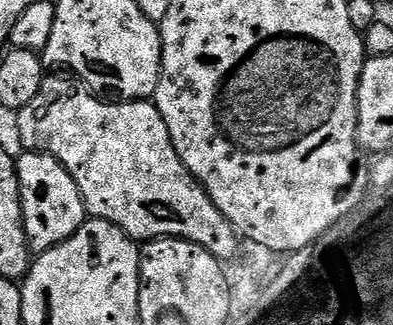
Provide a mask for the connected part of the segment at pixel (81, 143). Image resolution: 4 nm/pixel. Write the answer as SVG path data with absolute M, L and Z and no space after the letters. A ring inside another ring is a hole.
M67 77L68 79L45 78L42 89L24 107L20 108L19 114L19 138L24 138L25 148L35 149L41 153L52 155L56 160L70 172L84 197L84 206L87 214L94 219L105 219L121 229L137 241L151 241L153 239L189 239L191 243L202 245L211 255L225 257L236 247L238 232L233 227L232 222L226 218L222 212L216 208L212 198L204 191L204 187L199 183L191 172L186 169L186 165L180 160L180 154L174 149L170 129L162 117L162 113L157 109L152 101L108 101L103 103L103 98L97 97L79 78Z

